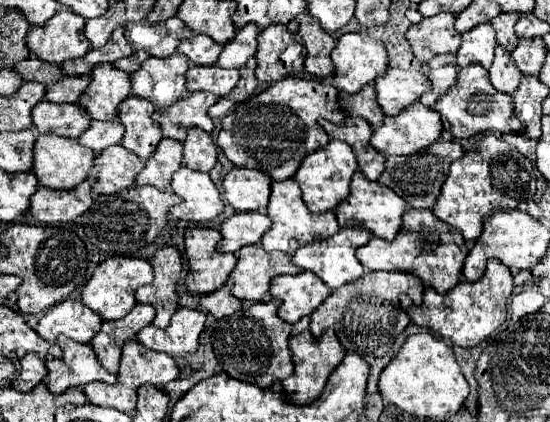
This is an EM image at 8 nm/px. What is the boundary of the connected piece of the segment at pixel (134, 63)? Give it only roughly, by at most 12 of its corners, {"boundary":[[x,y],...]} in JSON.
{"boundary":[[135,53],[119,59],[117,69],[125,73],[135,73],[149,55]]}

